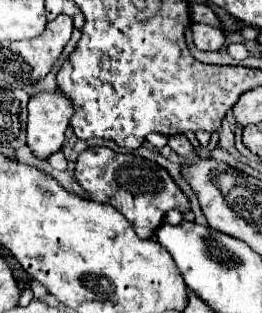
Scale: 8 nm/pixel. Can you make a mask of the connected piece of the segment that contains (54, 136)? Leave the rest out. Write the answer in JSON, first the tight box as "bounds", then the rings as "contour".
{"bounds":[27,91,71,159],"contour":[[[43,91],[29,99],[27,145],[37,159],[47,159],[61,151],[71,113],[71,103],[59,91]]]}

